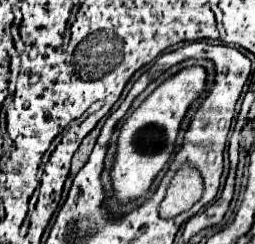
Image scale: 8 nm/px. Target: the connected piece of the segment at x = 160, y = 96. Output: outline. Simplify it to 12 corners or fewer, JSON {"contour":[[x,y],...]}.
{"contour":[[206,71],[164,81],[126,121],[114,193],[146,193],[174,153]]}

